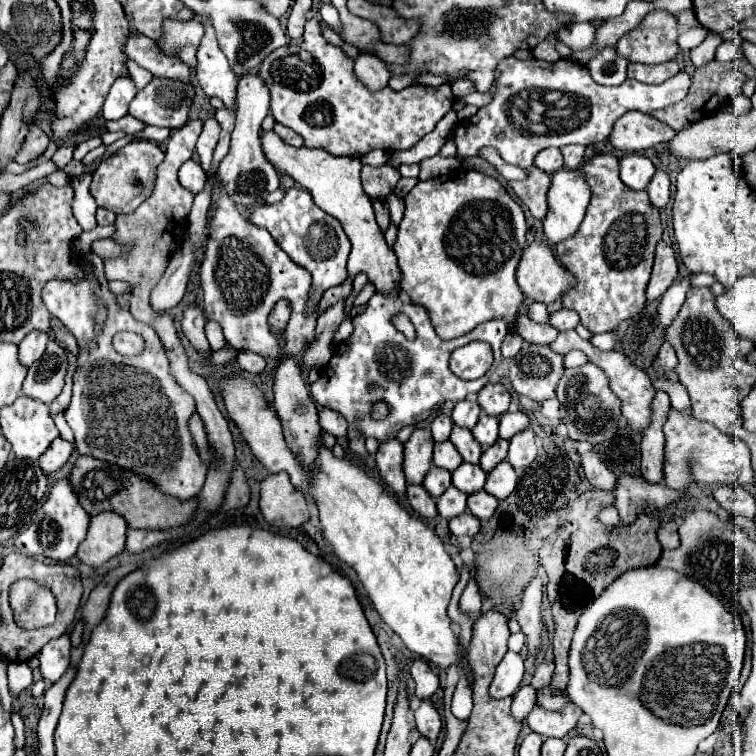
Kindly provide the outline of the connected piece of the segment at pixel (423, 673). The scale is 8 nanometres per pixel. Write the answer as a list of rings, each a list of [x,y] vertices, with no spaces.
[[[415,660],[411,664],[411,676],[415,680],[415,694],[419,700],[429,698],[439,686],[439,678],[425,660]]]

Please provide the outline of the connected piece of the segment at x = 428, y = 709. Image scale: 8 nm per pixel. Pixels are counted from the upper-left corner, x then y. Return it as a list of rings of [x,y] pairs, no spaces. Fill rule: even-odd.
[[[421,702],[421,706],[415,710],[415,722],[417,722],[417,730],[421,732],[421,736],[425,736],[427,740],[435,744],[441,732],[441,718],[431,702]]]

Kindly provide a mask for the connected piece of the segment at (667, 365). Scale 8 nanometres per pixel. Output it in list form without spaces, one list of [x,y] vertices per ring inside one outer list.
[[[666,340],[658,354],[657,358],[655,358],[655,364],[657,364],[657,370],[659,372],[671,372],[671,370],[675,370],[675,366],[677,366],[677,356],[675,356],[675,350],[671,348],[671,344]]]

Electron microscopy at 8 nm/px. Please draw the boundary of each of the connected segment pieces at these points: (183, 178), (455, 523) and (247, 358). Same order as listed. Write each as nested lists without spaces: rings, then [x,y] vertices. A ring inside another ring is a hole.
[[[187,160],[181,168],[179,168],[179,182],[185,186],[185,188],[189,188],[191,192],[199,192],[199,190],[203,190],[203,186],[205,186],[205,170],[201,168],[201,164],[199,162],[195,162],[195,160]]]
[[[463,512],[461,516],[455,516],[449,520],[449,530],[455,536],[461,536],[461,534],[475,536],[479,532],[479,520],[475,516],[469,516],[469,512]]]
[[[239,352],[237,362],[239,362],[241,370],[251,372],[251,374],[259,374],[259,372],[263,372],[263,368],[265,368],[265,364],[267,364],[265,358],[259,356],[259,354],[255,354],[255,352]]]

